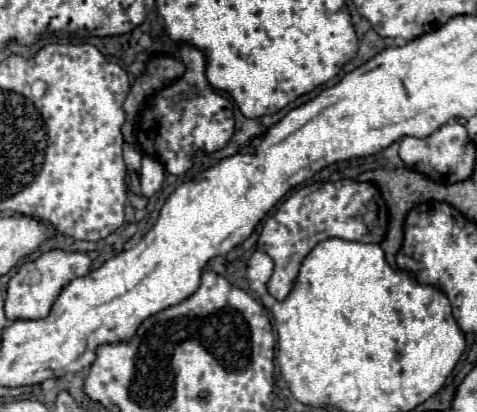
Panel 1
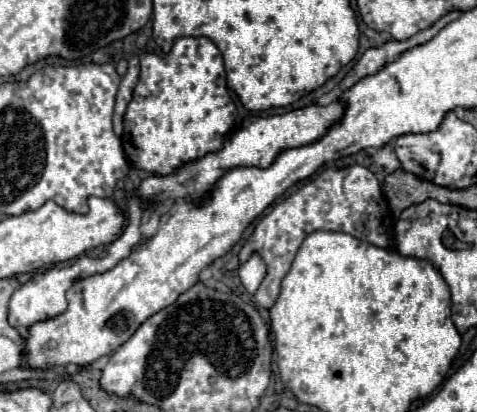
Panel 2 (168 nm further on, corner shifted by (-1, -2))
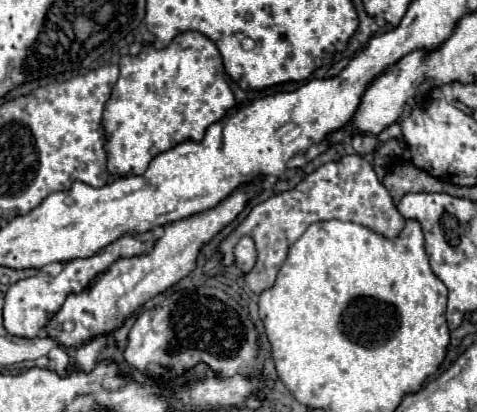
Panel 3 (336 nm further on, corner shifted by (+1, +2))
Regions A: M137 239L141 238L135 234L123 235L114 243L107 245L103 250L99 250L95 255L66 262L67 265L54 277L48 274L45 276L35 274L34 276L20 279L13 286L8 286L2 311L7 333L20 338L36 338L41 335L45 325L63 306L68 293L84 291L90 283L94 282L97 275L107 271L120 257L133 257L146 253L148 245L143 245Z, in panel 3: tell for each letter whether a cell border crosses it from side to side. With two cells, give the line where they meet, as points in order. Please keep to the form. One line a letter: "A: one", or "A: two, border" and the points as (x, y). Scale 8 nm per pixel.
A: one

